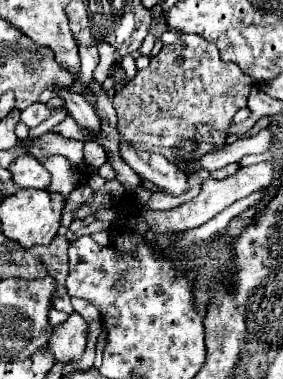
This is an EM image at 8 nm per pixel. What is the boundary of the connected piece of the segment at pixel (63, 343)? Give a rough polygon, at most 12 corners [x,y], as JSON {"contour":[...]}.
{"contour":[[78,312],[54,328],[56,362],[80,360],[88,322]]}

